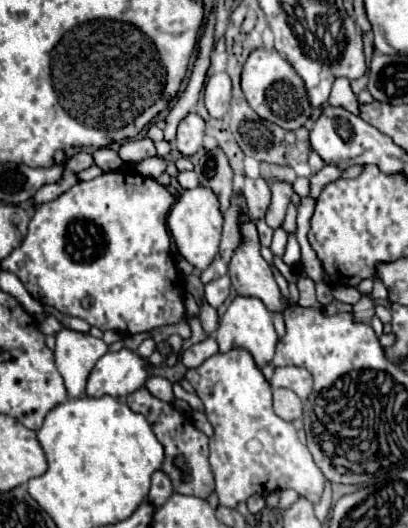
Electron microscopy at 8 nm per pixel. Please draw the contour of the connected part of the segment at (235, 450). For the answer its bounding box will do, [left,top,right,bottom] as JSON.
[185,348,325,508]

